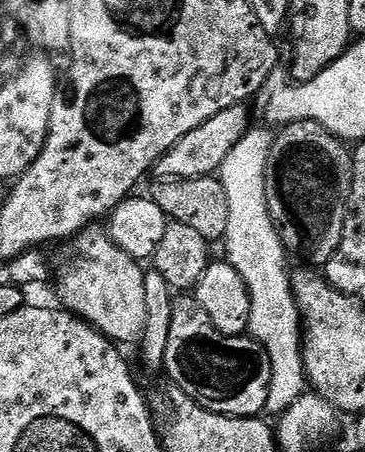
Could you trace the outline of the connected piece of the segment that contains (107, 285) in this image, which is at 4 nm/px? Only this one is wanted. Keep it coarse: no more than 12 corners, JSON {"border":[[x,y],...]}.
{"border":[[93,223],[57,297],[110,342],[145,332],[142,266]]}

